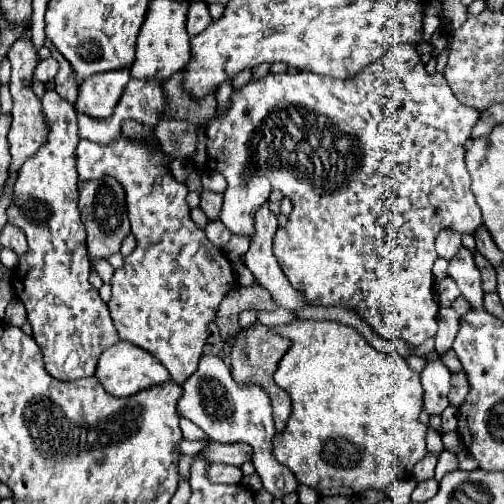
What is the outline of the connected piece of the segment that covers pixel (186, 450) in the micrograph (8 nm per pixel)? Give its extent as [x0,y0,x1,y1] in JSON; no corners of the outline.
[181,438,209,454]

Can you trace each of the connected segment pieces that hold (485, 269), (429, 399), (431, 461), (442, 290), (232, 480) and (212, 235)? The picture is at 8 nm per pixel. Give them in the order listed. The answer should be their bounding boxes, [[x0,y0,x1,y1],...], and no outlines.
[[475,256,497,292],[421,360,451,414],[413,454,437,482],[435,276,461,306],[209,464,243,484],[205,220,231,248]]

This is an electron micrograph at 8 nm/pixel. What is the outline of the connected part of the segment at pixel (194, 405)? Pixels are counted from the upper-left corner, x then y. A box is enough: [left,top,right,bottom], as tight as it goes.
[179,356,297,498]

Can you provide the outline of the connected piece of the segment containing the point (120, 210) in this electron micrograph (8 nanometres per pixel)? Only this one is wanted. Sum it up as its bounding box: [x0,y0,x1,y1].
[79,176,129,258]

